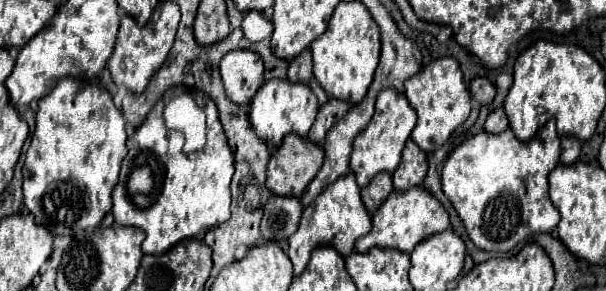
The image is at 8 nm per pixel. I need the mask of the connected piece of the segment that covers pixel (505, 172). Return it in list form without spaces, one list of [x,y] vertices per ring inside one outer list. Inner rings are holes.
[[[555,120],[547,122],[535,138],[521,142],[515,138],[511,130],[503,134],[487,134],[479,132],[473,138],[459,144],[445,160],[445,170],[441,180],[445,182],[445,196],[457,210],[471,242],[487,252],[509,252],[521,240],[529,238],[531,234],[553,232],[559,224],[559,212],[549,198],[549,172],[559,164],[559,134],[555,130]]]

